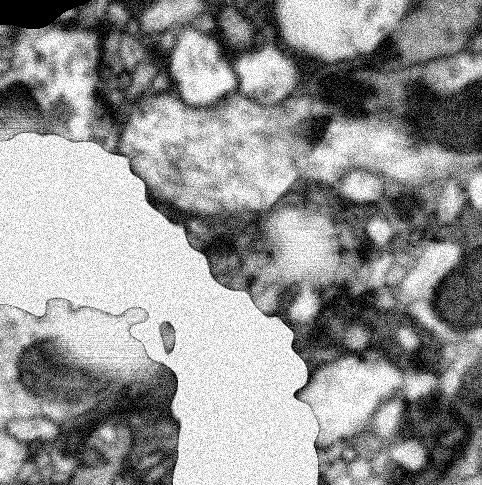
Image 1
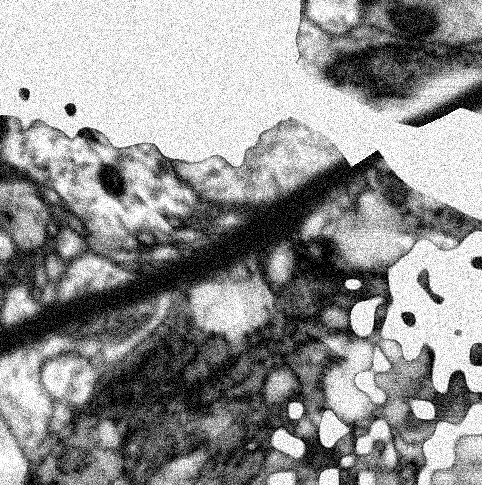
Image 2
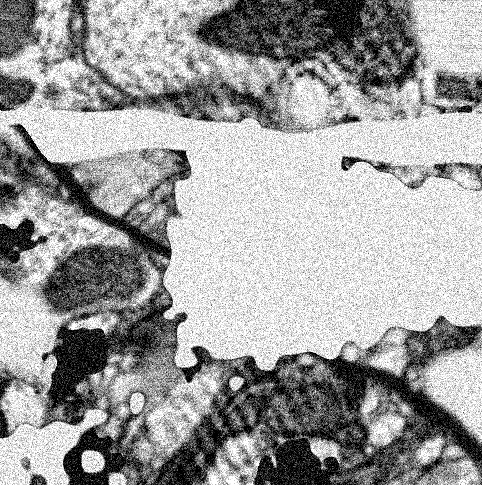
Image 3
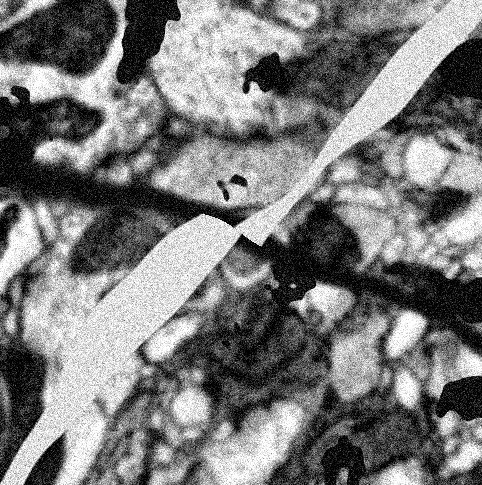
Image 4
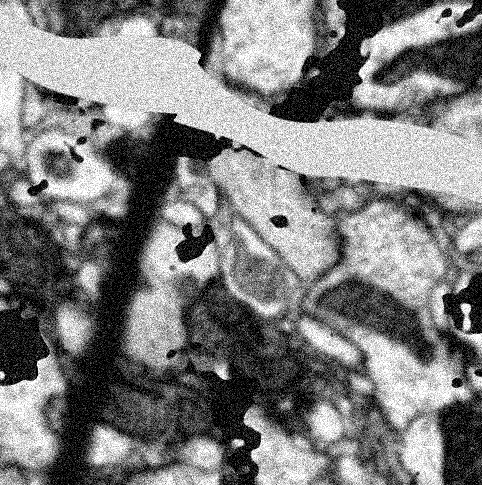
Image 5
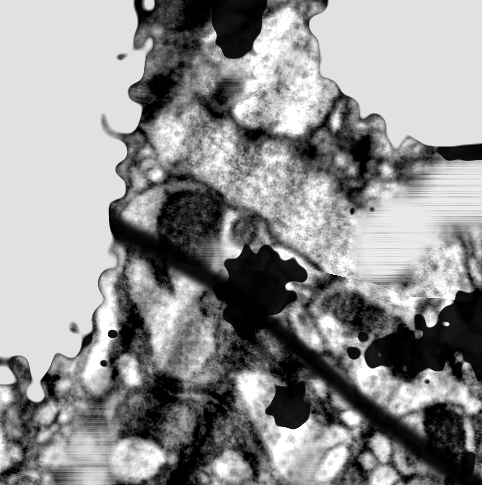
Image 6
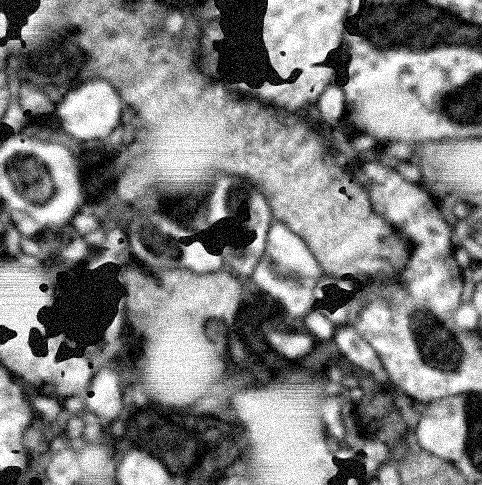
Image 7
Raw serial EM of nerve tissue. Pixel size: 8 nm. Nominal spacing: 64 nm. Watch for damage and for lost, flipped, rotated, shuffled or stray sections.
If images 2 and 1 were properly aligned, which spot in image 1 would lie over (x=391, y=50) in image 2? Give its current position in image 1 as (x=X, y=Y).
(x=315, y=115)

